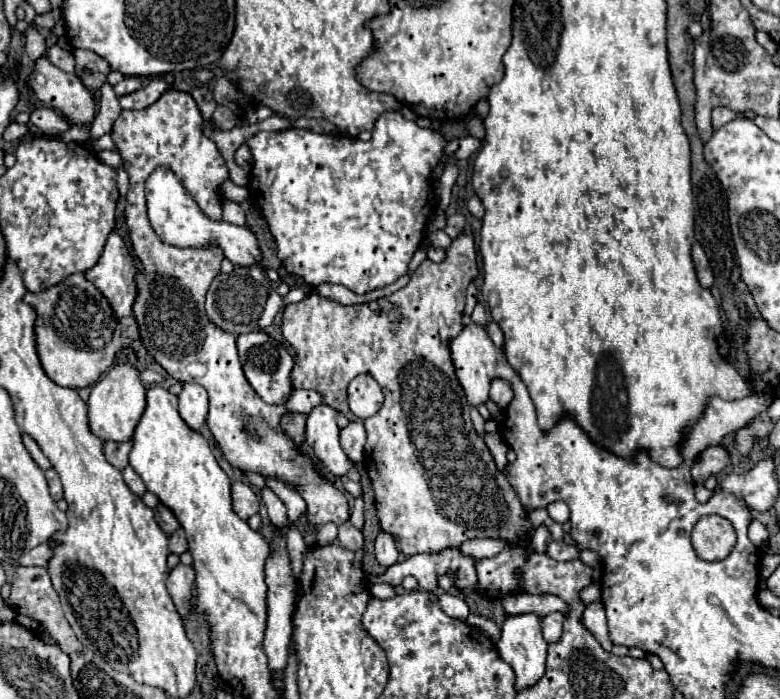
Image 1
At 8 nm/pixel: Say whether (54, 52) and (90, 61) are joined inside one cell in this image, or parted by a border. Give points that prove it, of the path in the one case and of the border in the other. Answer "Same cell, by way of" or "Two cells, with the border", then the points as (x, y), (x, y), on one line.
Two cells, with the border (73, 53), (76, 61), (75, 73)

